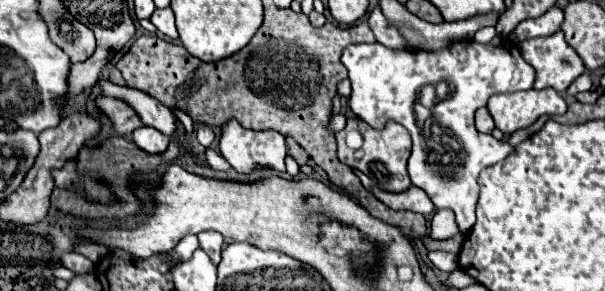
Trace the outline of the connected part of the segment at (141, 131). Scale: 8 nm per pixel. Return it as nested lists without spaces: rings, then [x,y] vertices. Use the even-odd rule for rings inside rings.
[[[146,125],[138,127],[138,129],[132,133],[132,137],[134,137],[134,143],[136,143],[140,149],[148,151],[148,153],[162,153],[162,151],[168,147],[168,141],[170,141],[164,133],[156,131],[156,129],[152,129],[152,127],[146,127]]]

